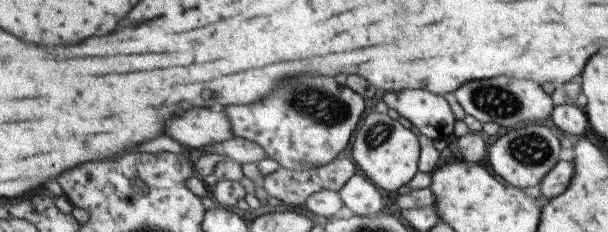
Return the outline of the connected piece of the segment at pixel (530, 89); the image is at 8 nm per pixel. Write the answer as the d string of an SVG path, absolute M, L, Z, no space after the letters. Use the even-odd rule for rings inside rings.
M507 76L493 80L479 80L473 84L465 84L454 92L466 115L474 116L483 122L496 122L505 128L517 128L521 122L544 123L552 120L554 108L557 106L552 95L547 94L538 82L529 80L511 80Z

